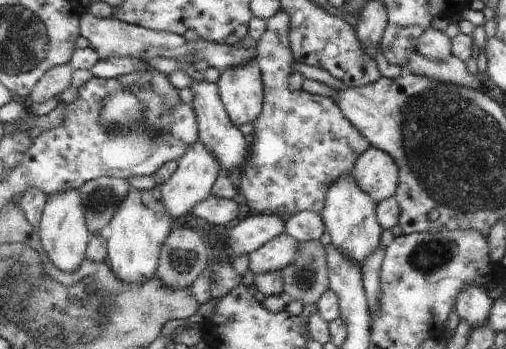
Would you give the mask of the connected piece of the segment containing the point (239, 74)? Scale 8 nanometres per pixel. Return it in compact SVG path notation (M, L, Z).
M248 63L224 71L215 82L220 91L228 117L236 126L253 124L263 114L264 83L260 67Z

